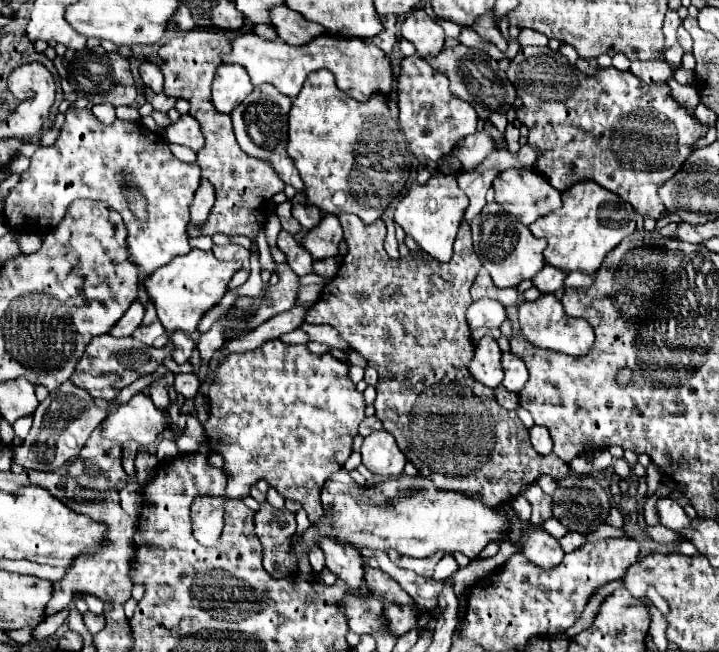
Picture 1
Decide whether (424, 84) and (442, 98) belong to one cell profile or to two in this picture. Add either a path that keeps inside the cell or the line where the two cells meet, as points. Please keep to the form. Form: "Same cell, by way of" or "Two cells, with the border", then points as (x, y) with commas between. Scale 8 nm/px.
Same cell, by way of (437, 92)

